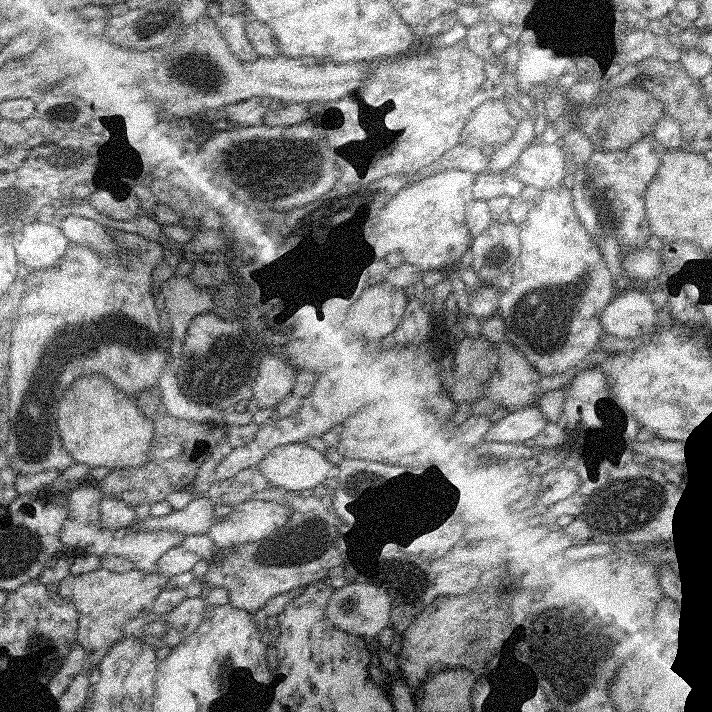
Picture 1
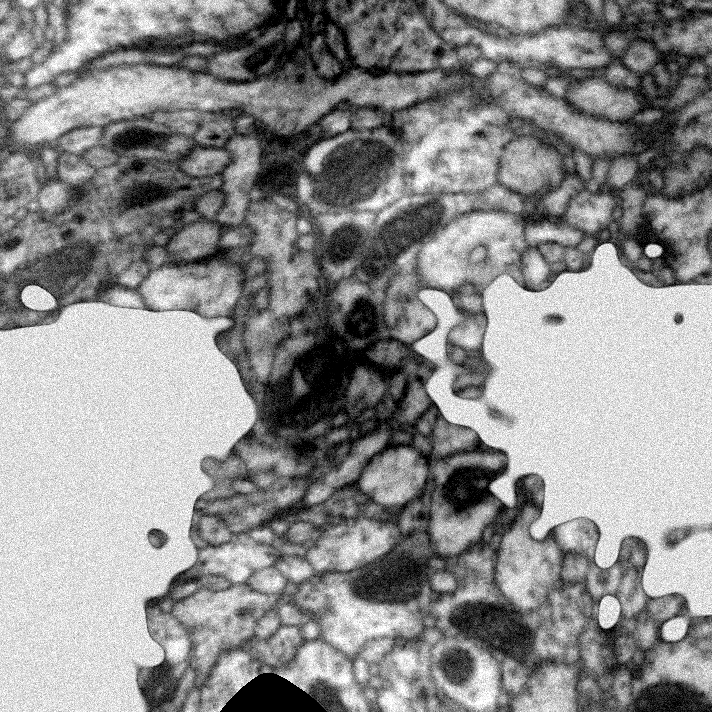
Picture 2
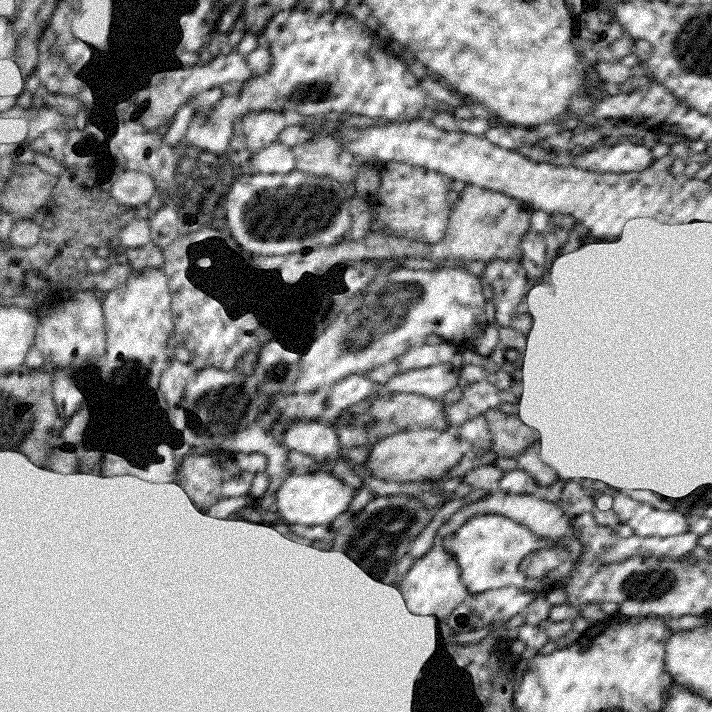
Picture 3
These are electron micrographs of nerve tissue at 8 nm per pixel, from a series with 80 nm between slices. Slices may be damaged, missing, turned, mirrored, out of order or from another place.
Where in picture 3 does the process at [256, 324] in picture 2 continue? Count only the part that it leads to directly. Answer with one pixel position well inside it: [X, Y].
[171, 386]

